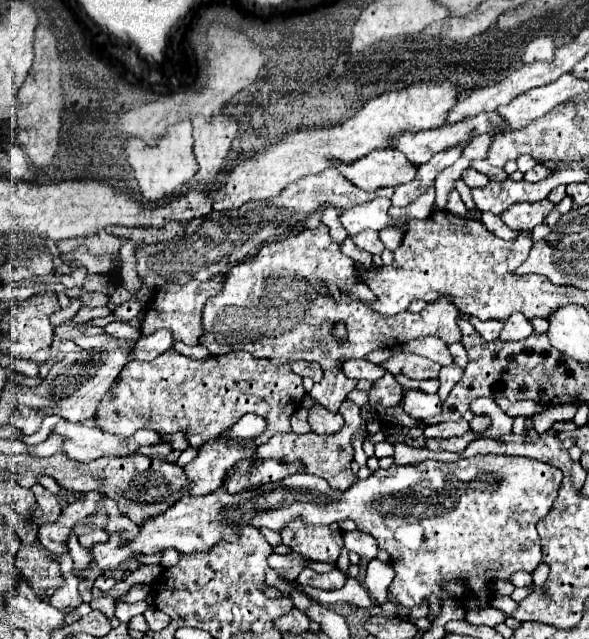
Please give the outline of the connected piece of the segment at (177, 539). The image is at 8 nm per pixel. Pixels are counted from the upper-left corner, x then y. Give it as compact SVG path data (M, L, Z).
M474 456L460 458L456 462L440 462L440 460L424 460L404 466L392 466L388 470L376 470L366 480L354 480L346 492L332 490L324 478L312 474L294 474L280 482L272 482L260 486L256 490L228 494L226 488L218 488L208 496L188 496L180 498L172 504L164 514L148 520L140 526L140 534L134 540L126 540L120 532L114 532L106 544L96 544L90 552L94 556L92 568L74 574L80 580L86 580L90 586L98 578L98 574L106 570L116 570L124 560L134 554L154 554L164 548L176 548L182 554L202 552L212 548L216 542L226 538L226 526L256 526L270 528L280 532L292 520L302 520L306 524L332 524L342 520L354 520L358 530L376 538L378 548L384 548L392 556L392 566L396 576L390 584L392 598L406 608L414 608L420 602L430 602L430 620L434 620L440 612L440 602L444 598L454 600L470 600L476 598L480 608L486 608L490 602L490 584L498 578L508 578L510 574L524 570L532 572L542 562L540 536L536 532L536 524L548 514L552 502L556 500L558 488L562 482L562 472L550 464L540 460L522 458L522 456Z

